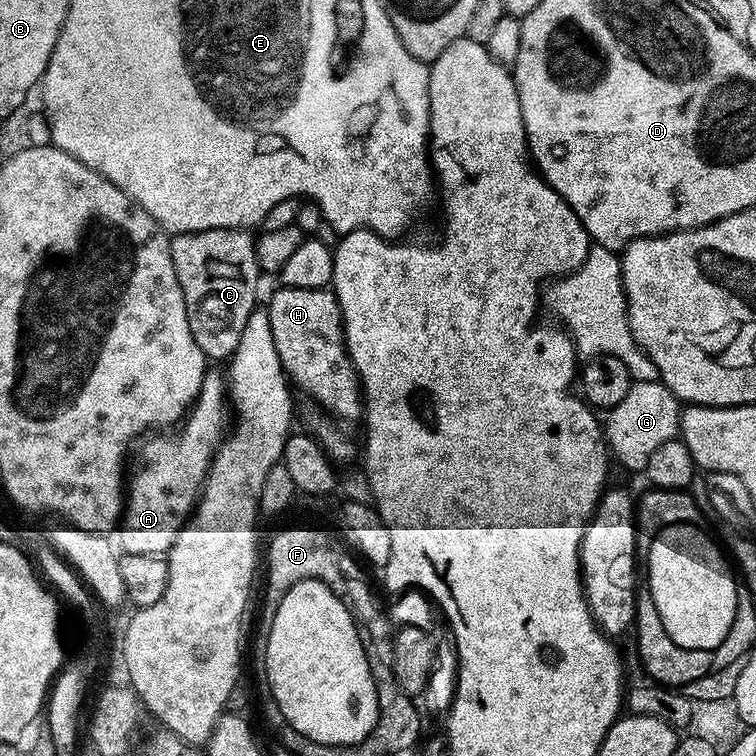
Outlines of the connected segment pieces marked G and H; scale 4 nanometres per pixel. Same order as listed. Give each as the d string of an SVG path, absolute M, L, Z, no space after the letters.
M633 381L630 390L618 406L607 411L604 418L604 437L613 457L626 468L641 473L650 456L663 442L677 439L680 430L682 404L663 381Z
M277 287L277 292L268 300L266 311L270 318L270 334L274 334L274 350L278 350L284 375L297 389L301 388L312 399L313 405L319 406L329 416L341 421L359 421L364 410L360 379L348 357L348 348L344 344L344 323L338 298L331 287L318 290L298 290L297 288Z

